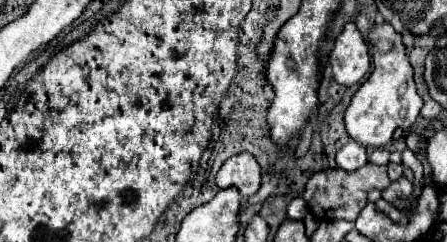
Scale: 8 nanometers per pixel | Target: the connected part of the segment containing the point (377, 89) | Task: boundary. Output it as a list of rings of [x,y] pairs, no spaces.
[[[374,23],[368,35],[370,41],[370,49],[372,49],[372,71],[368,75],[368,79],[362,83],[362,87],[356,91],[356,95],[352,97],[344,121],[346,121],[346,131],[348,135],[362,143],[368,149],[378,149],[390,143],[392,133],[402,127],[408,129],[420,109],[422,109],[422,99],[416,93],[416,85],[414,85],[414,71],[412,65],[406,57],[406,47],[402,43],[402,37],[390,27],[390,23]]]

